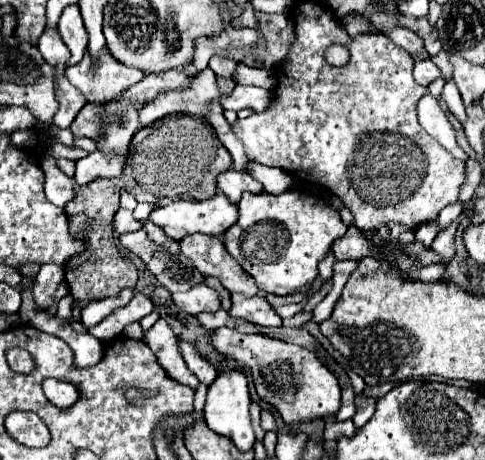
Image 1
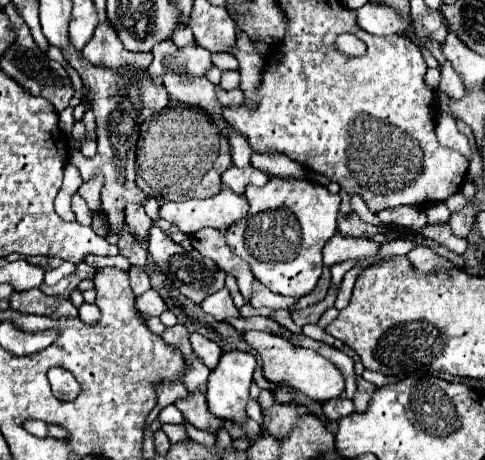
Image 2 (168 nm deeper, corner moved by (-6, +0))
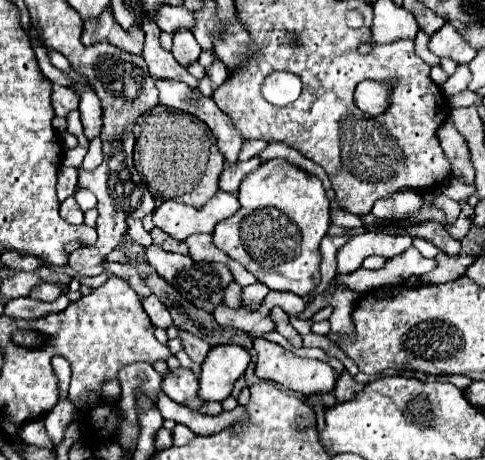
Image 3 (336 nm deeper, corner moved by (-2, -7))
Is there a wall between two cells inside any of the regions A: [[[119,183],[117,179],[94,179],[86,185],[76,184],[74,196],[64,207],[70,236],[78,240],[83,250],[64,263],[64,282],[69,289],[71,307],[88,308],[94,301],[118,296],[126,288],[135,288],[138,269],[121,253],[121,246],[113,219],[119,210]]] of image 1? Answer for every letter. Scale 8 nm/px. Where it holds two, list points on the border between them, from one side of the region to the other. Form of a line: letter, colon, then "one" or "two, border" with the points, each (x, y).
A: one

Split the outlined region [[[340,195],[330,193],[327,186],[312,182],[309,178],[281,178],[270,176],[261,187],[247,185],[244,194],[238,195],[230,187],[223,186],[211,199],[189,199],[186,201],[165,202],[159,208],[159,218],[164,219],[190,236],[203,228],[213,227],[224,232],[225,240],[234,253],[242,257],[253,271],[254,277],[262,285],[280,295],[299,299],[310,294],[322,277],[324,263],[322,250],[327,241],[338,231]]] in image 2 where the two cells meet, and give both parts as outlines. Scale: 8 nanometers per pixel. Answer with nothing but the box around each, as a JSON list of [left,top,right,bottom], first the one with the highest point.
[[225,176,340,299],[158,186,249,236]]

